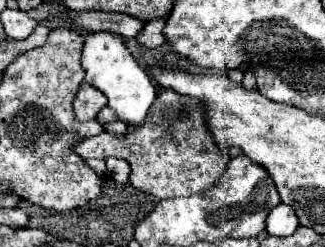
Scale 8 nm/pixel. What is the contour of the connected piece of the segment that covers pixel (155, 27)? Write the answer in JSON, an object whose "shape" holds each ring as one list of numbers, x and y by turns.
{"shape":[[165,17,157,19,157,21,149,21,145,23,145,27,141,29,141,33,135,37,139,41,139,45,143,45,145,49,157,49,165,43,163,39,163,25,165,25]]}

